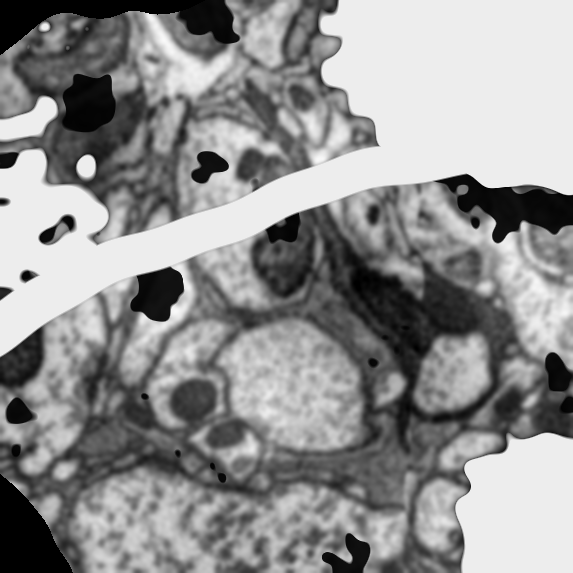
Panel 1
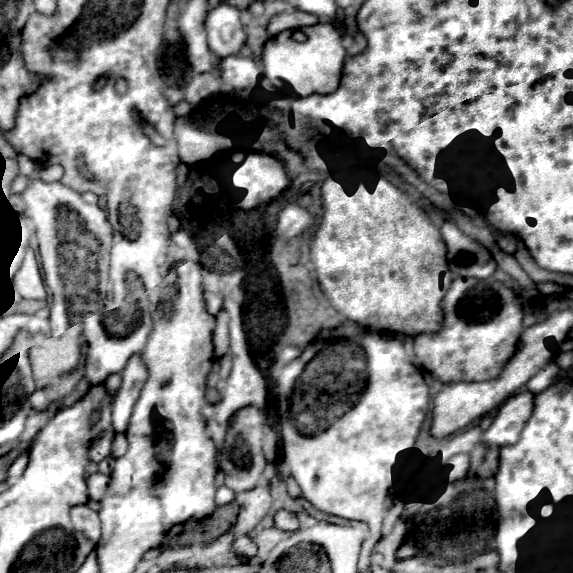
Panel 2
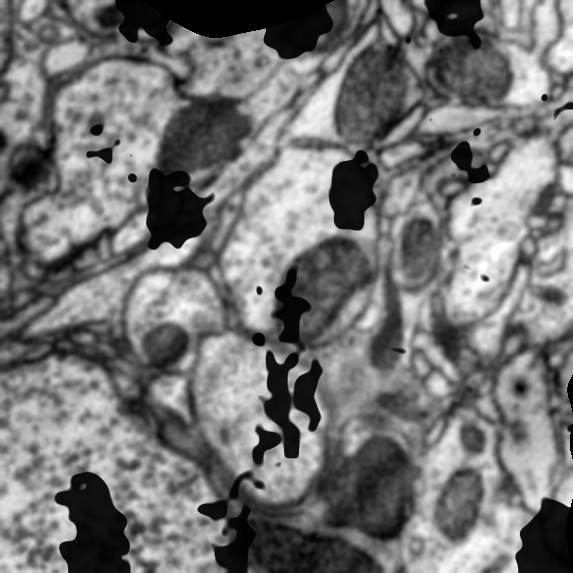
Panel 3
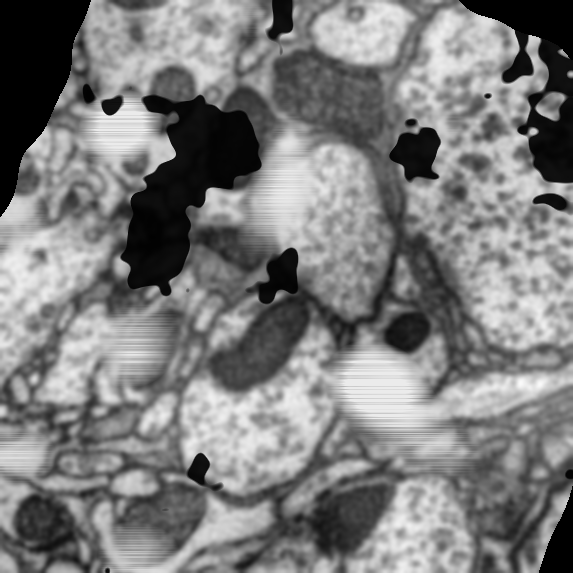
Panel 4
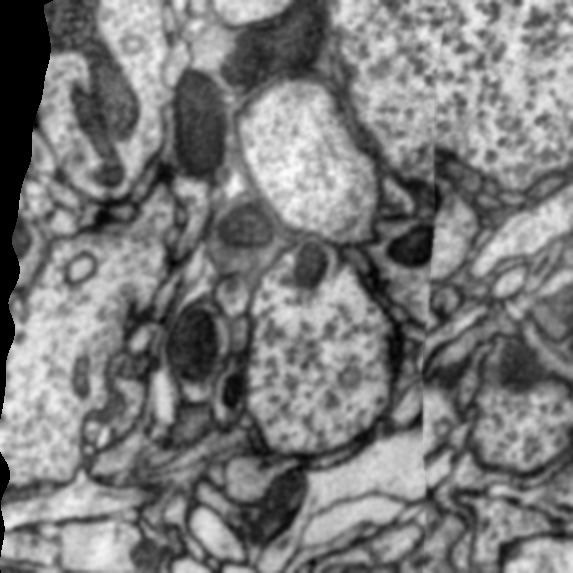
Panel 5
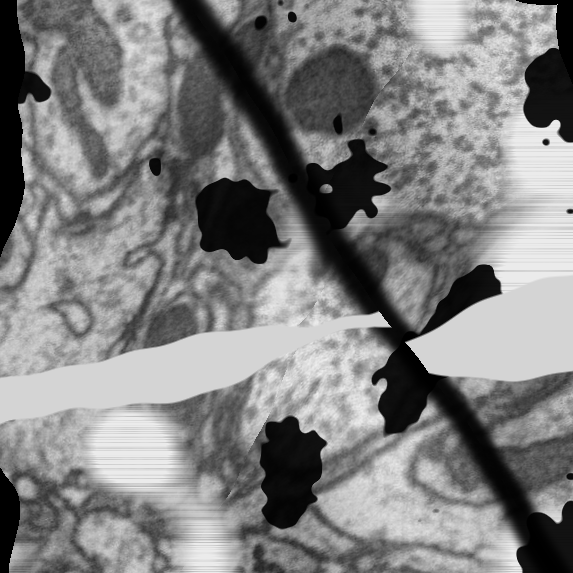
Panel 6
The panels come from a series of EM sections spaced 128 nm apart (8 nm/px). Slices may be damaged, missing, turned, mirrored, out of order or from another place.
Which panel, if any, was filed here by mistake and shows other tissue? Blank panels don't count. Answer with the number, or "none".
none

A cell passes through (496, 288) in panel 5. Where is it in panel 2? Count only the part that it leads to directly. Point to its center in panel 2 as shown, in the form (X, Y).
(516, 411)

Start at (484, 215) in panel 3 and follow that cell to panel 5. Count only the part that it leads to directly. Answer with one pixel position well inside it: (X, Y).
(133, 390)

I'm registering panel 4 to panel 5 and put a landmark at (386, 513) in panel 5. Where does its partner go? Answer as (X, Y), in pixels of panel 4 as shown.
(267, 563)

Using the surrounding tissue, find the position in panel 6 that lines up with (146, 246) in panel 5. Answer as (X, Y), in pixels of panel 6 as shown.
(134, 257)

